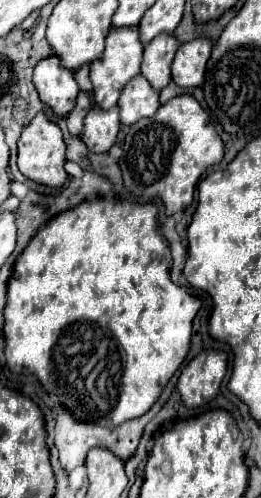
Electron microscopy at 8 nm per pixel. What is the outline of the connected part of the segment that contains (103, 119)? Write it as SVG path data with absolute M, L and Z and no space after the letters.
M93 106L89 114L85 116L85 128L81 134L81 140L87 144L89 152L101 154L107 152L117 138L119 132L119 106L111 110L103 110L99 106Z

